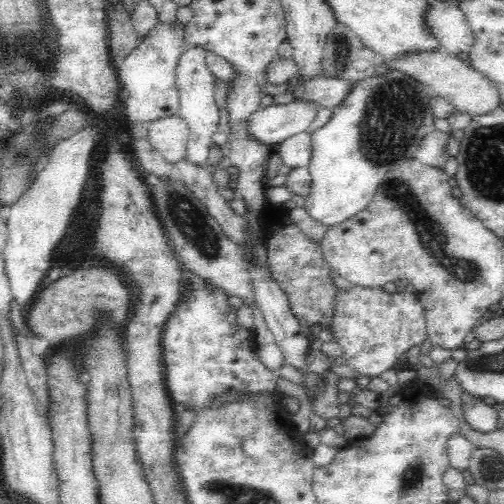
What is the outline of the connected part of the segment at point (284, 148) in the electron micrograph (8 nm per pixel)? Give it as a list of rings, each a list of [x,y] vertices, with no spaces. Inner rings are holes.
[[[302,131],[285,138],[274,146],[272,153],[278,155],[280,162],[290,168],[306,167],[311,155],[310,132]]]

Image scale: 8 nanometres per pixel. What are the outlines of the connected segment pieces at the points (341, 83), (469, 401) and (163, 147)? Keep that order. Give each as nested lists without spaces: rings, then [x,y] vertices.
[[[320,76],[316,80],[310,80],[310,82],[302,84],[302,86],[294,86],[294,94],[296,94],[296,97],[302,95],[312,97],[320,107],[335,110],[348,98],[348,94],[352,92],[352,88],[356,86],[356,83],[354,79],[342,76]]]
[[[468,391],[460,392],[460,406],[464,418],[469,426],[480,432],[492,432],[498,422],[498,412],[486,399],[470,394]]]
[[[178,114],[152,120],[147,125],[147,141],[166,163],[186,157],[190,140],[188,121]]]

